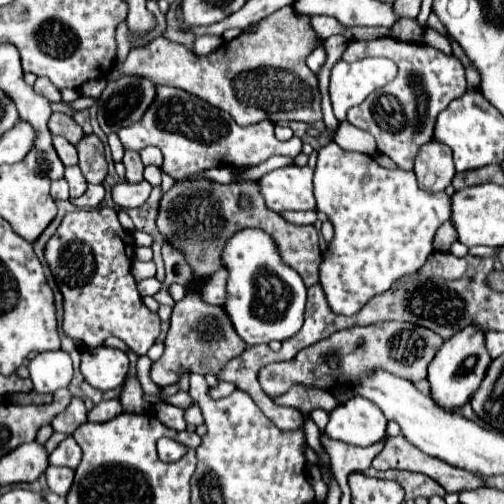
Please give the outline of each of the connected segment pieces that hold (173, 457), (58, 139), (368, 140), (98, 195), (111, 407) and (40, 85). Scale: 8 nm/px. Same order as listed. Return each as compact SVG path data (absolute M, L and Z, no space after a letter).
M162 437L157 441L158 456L163 462L177 461L187 450L187 447L168 437Z
M55 136L53 146L55 146L55 150L57 150L57 154L59 154L59 158L65 166L75 166L77 164L77 150L71 142L67 142L63 136Z
M347 120L339 124L339 130L333 138L343 150L351 150L351 152L363 152L373 156L377 152L375 146L375 138L369 132L363 132L359 128L355 128L353 124L349 124Z
M89 184L87 192L81 198L75 198L71 202L77 204L79 208L95 208L95 206L99 206L103 202L103 196L105 196L103 184Z
M118 399L106 400L102 401L99 405L96 405L91 411L88 412L87 420L89 422L102 423L114 418L122 412L122 406Z
M37 78L33 86L41 96L45 96L49 102L61 102L61 92L51 84L49 78Z

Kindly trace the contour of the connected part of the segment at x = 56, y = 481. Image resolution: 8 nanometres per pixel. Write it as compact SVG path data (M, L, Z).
M49 466L45 470L45 476L47 476L47 484L53 492L57 492L59 496L65 496L73 484L73 474L75 470L71 468L55 468L55 466Z

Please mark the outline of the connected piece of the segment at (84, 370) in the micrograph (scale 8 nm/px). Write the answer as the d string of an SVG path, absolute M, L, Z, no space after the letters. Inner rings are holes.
M109 346L81 348L81 374L87 384L101 392L115 390L123 384L129 368L125 352Z

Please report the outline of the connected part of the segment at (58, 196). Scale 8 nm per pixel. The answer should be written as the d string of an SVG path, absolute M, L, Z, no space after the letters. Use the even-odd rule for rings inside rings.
M57 180L51 184L51 196L55 200L69 200L69 186L65 180Z

